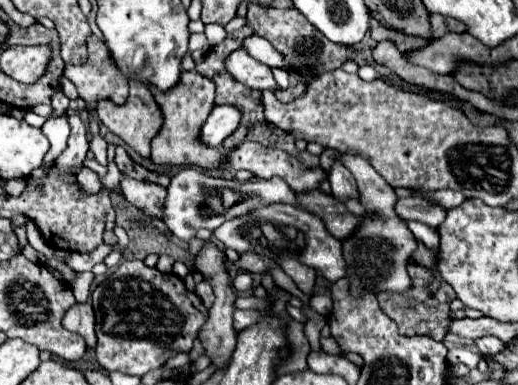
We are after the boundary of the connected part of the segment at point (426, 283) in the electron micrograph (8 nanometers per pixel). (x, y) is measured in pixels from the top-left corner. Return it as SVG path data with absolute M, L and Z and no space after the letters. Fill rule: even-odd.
M417 263L409 265L409 275L411 275L411 281L413 281L413 289L409 293L405 293L405 295L399 295L399 293L379 293L377 295L383 313L389 319L393 319L399 325L399 331L403 335L407 335L407 337L429 335L435 341L443 341L443 337L447 333L447 323L451 319L449 303L457 297L453 287L449 283L445 283L441 277L433 279L431 273L423 265L417 265Z

